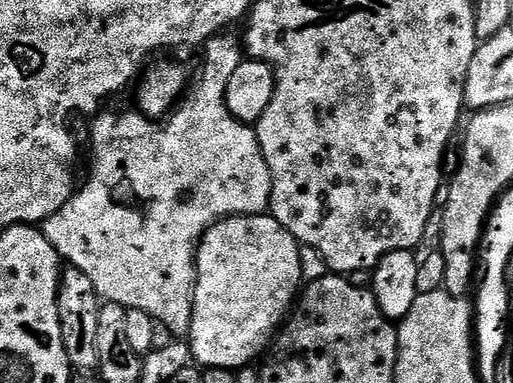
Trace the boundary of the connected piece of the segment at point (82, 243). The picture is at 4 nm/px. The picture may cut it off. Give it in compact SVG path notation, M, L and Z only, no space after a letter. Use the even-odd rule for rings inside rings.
M217 48L211 49L205 56L205 65L201 68L201 77L198 80L196 77L188 85L183 99L168 113L167 119L164 121L164 123L166 122L165 125L161 125L161 122L154 122L135 110L125 112L122 116L116 116L113 112L105 112L106 110L98 111L92 117L92 120L94 119L93 125L89 128L89 177L86 178L85 185L82 188L80 185L74 191L72 198L43 222L43 231L47 242L51 242L51 246L57 251L58 256L66 265L83 270L83 274L87 274L87 278L91 278L97 295L102 301L110 304L122 304L125 309L143 310L143 314L147 314L153 320L163 322L163 326L167 326L169 333L177 338L184 337L189 328L189 313L193 308L191 295L195 279L195 259L201 233L218 218L242 215L241 200L249 207L246 209L256 209L253 208L257 204L256 190L253 188L241 189L241 184L261 184L261 186L265 186L269 182L269 171L261 154L261 147L257 142L256 131L248 124L240 124L225 106L227 82L231 78L237 63L238 61L233 57L231 49L225 48L222 52ZM165 176L175 187L181 188L185 200L168 200L165 197Z

